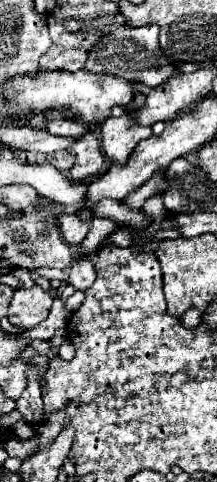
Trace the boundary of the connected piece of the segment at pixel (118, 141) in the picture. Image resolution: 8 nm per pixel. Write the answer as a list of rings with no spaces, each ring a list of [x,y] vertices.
[[[120,106],[112,108],[110,118],[102,124],[102,148],[104,154],[118,164],[124,164],[136,144],[152,136],[152,128],[130,122],[126,110]]]

